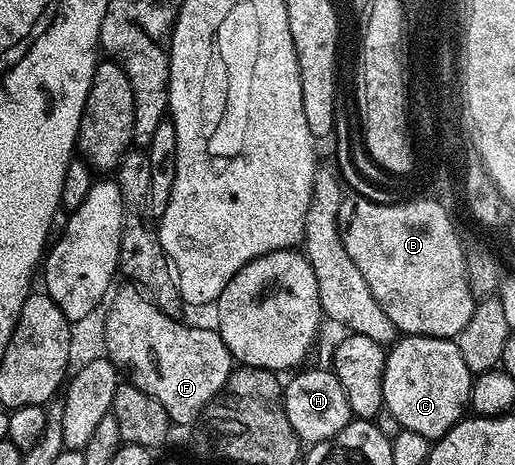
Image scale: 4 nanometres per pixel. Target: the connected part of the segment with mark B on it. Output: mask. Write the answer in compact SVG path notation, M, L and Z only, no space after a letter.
M345 194L342 195L341 205L339 206L339 234L341 235L343 246L351 254L352 261L355 262L356 266L359 266L359 271L363 274L364 281L367 282L368 289L371 290L375 302L379 302L379 306L383 306L383 314L387 314L387 318L391 318L391 322L397 328L398 333L411 336L457 338L464 327L472 320L475 301L469 285L468 259L467 254L465 254L466 245L459 238L454 238L452 232L450 232L449 222L445 218L445 213L436 204L411 204L407 201L405 207L389 208L386 204L371 202L367 198L356 194Z

